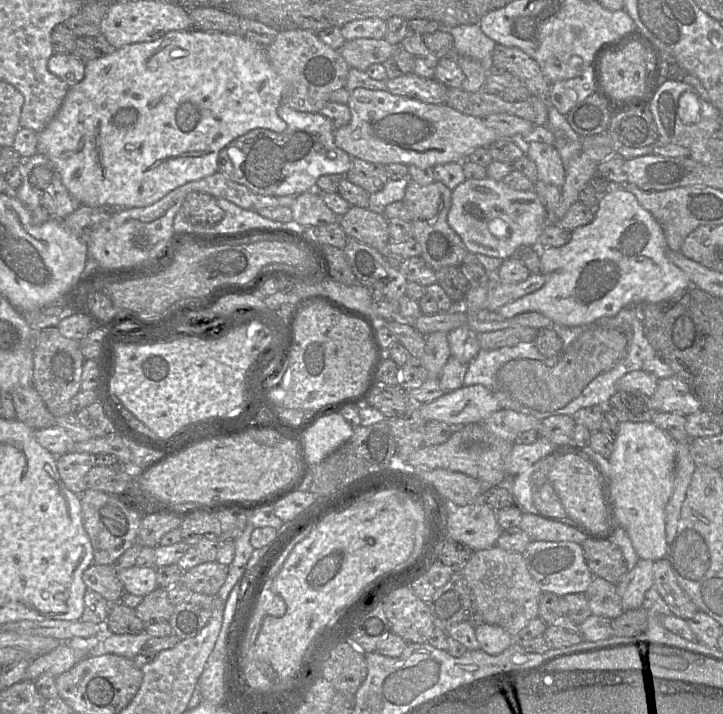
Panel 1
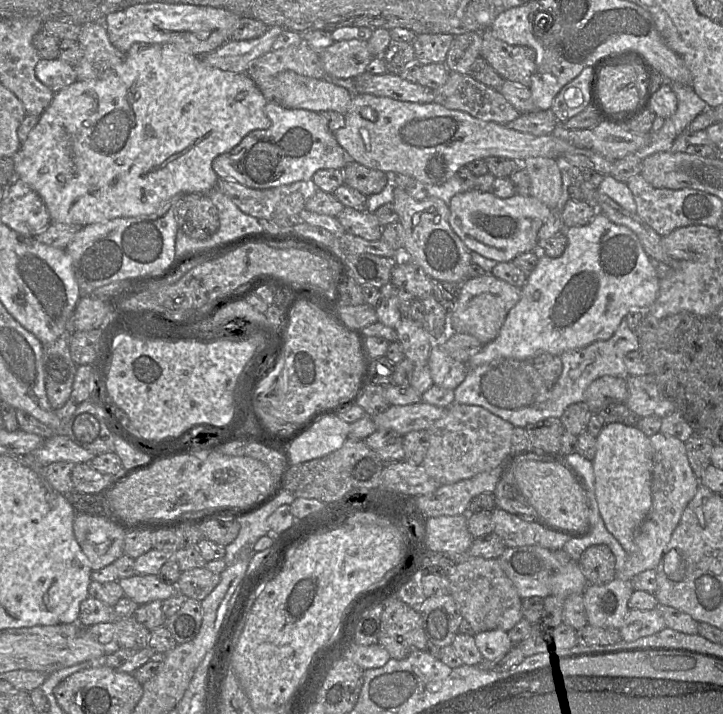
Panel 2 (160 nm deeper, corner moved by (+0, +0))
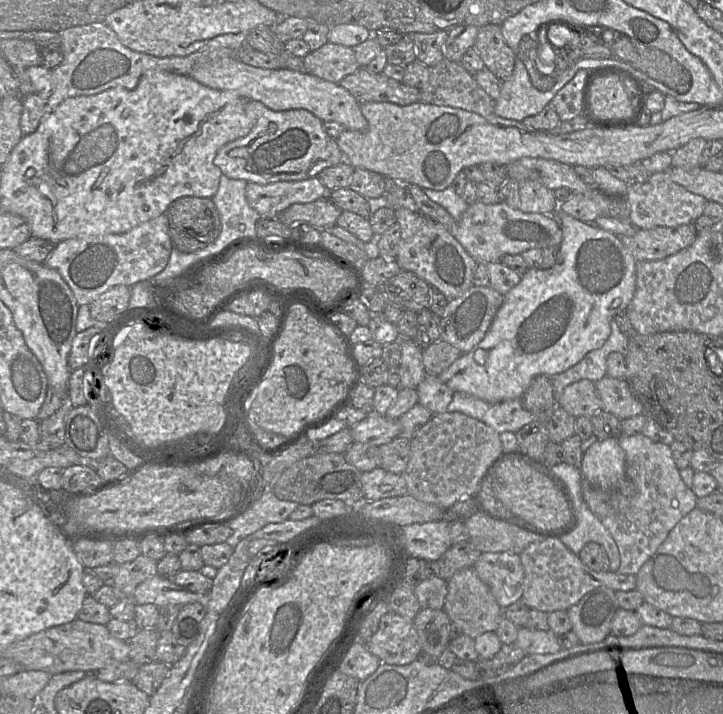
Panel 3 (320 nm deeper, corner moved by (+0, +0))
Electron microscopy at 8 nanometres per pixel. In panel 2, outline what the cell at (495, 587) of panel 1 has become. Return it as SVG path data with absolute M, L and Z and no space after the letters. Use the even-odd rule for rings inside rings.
M461 557L448 575L450 594L456 601L461 615L475 633L488 630L508 632L522 618L522 599L512 581L499 565L498 559Z

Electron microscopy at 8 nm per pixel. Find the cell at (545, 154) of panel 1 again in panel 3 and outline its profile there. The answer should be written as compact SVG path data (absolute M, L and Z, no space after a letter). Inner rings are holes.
M525 180L520 182L519 209L526 213L553 215L556 208L556 198L552 190L542 184Z

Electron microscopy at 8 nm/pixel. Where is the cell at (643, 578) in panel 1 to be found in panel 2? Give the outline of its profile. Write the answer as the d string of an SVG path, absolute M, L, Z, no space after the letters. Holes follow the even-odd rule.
M614 579L603 585L588 585L583 597L588 624L620 629L628 612L634 589L631 581Z

